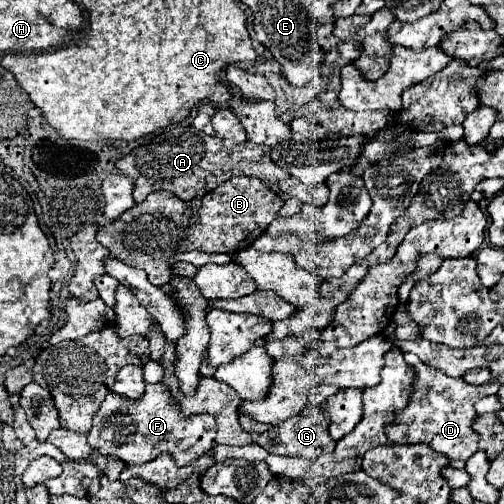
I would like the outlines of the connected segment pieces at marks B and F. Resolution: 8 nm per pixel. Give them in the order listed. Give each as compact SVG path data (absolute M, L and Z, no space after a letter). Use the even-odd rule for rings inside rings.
M247 175L223 181L203 197L203 205L199 209L189 209L183 199L169 191L155 191L143 203L133 205L111 225L103 227L97 239L115 259L147 271L149 281L161 287L171 281L169 259L193 249L205 253L243 251L267 229L283 203L281 195L271 191L261 179Z
M147 385L141 399L123 399L107 395L101 409L93 417L93 427L87 435L89 445L101 455L115 455L127 465L143 465L155 459L159 453L171 453L181 465L191 463L199 455L205 455L215 445L217 423L209 413L185 415L175 399L175 395L163 385Z

